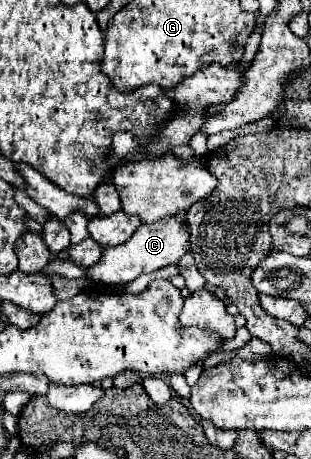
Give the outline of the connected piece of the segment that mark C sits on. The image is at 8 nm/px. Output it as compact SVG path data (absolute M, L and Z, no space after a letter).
M167 216L153 224L143 224L135 230L135 234L119 246L105 248L101 260L95 266L85 268L87 278L103 284L127 284L135 280L143 272L153 272L167 264L177 264L179 258L189 250L189 232L175 216Z

